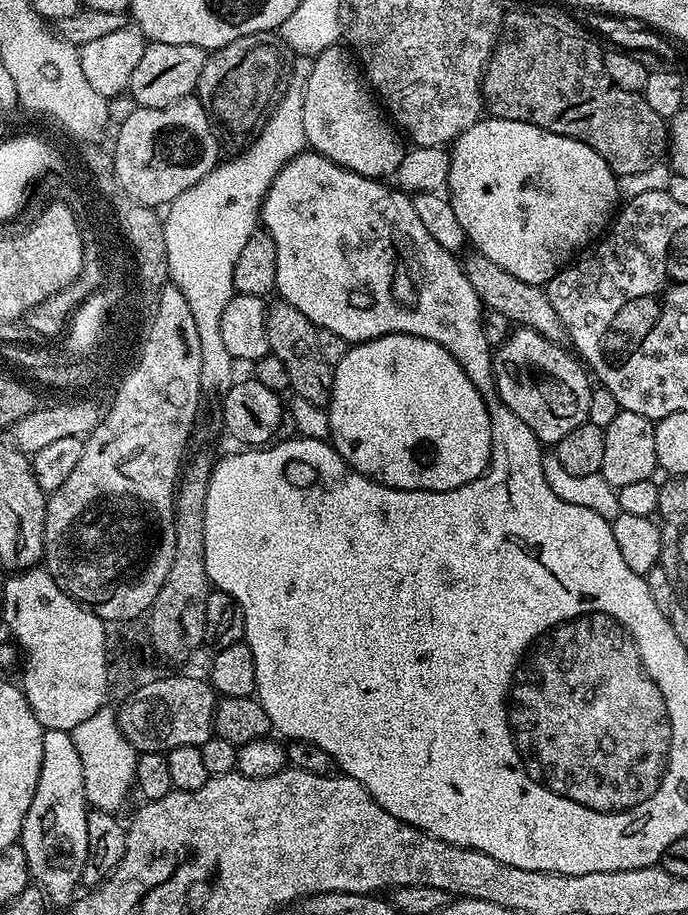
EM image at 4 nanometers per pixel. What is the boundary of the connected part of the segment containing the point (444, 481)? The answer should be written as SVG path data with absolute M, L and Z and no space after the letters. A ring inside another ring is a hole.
M392 332L388 336L379 336L373 340L361 340L353 343L348 352L338 361L332 370L332 397L326 405L328 412L328 428L332 431L330 443L336 452L356 472L362 473L374 482L386 485L387 488L398 490L430 490L445 492L454 490L466 482L476 480L488 468L492 459L493 440L490 438L490 414L484 405L484 399L470 378L462 370L462 366L438 342L430 342L421 336L411 336L405 332Z

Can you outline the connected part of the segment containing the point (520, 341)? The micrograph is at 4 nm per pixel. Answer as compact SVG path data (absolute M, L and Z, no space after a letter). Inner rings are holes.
M516 326L492 353L497 396L506 407L514 410L514 414L518 414L518 418L522 418L522 422L526 422L526 426L530 426L530 430L534 430L536 439L544 446L554 446L562 438L566 438L566 434L570 434L574 426L589 423L588 411L594 388L592 384L588 385L590 376L585 365L567 347L565 348L542 338L542 334L538 334L532 328Z

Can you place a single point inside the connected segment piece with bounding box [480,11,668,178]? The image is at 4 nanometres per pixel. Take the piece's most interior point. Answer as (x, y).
(547, 70)

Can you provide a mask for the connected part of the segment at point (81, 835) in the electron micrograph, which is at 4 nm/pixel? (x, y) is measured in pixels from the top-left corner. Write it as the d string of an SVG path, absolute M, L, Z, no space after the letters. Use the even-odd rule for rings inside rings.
M45 729L42 744L42 766L38 786L30 810L23 819L20 845L26 854L27 866L36 856L52 856L52 884L81 883L80 874L88 857L86 822L88 803L82 779L82 762L74 747L71 733Z

